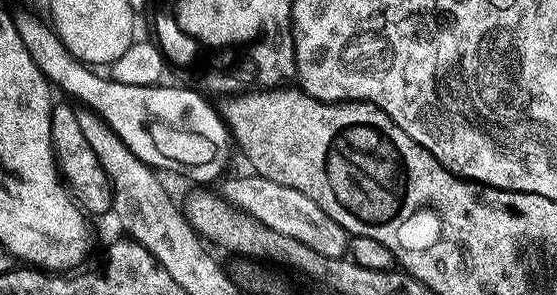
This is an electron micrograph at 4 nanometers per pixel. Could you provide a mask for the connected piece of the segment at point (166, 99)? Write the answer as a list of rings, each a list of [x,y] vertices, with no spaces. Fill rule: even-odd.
[[[106,78],[99,90],[98,96],[90,96],[84,102],[85,107],[98,114],[116,135],[126,143],[128,150],[135,155],[138,162],[149,165],[150,159],[150,116],[156,123],[162,124],[162,136],[166,141],[162,144],[162,156],[171,160],[174,164],[183,164],[186,168],[198,168],[201,164],[207,164],[212,171],[218,172],[222,163],[230,154],[232,148],[232,135],[224,119],[223,113],[218,112],[209,104],[207,97],[201,91],[190,88],[164,88],[155,86],[141,88],[140,86],[128,86],[116,83],[112,78]]]

